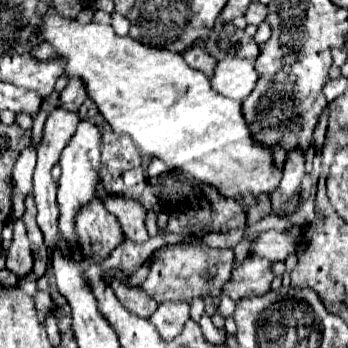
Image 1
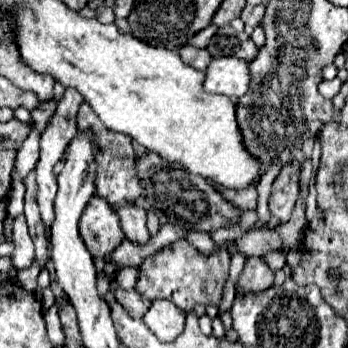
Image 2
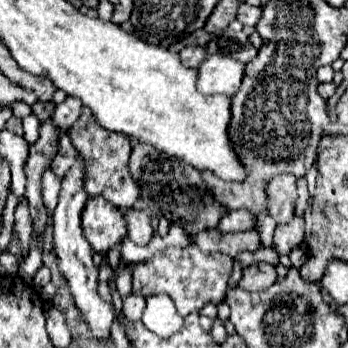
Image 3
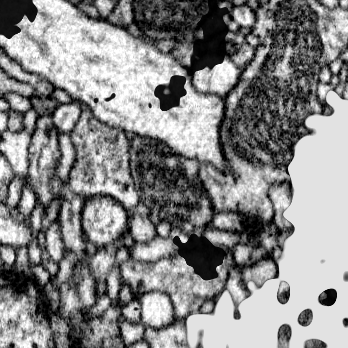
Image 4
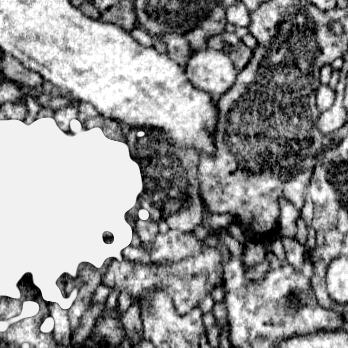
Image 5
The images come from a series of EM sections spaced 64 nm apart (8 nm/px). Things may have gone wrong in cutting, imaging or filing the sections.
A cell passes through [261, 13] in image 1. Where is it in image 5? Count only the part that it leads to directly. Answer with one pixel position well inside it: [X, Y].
[238, 15]

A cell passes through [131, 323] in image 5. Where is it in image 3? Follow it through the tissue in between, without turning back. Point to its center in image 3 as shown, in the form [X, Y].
[133, 308]

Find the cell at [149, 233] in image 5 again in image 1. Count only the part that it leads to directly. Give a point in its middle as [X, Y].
[130, 212]

